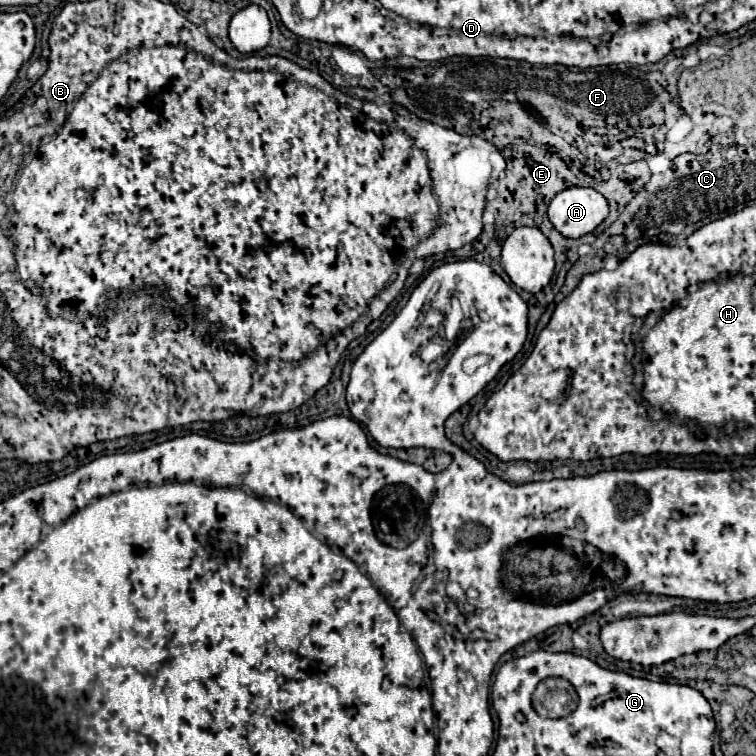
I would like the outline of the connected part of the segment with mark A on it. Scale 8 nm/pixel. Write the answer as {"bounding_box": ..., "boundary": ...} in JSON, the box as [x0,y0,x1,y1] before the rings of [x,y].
{"bounding_box":[548,188,608,238],"boundary":[[[566,188],[548,206],[548,218],[566,238],[580,238],[598,228],[608,216],[606,198],[594,188]]]}

